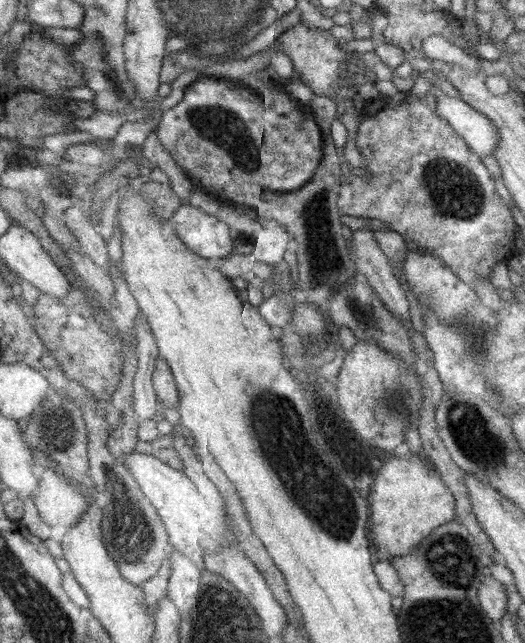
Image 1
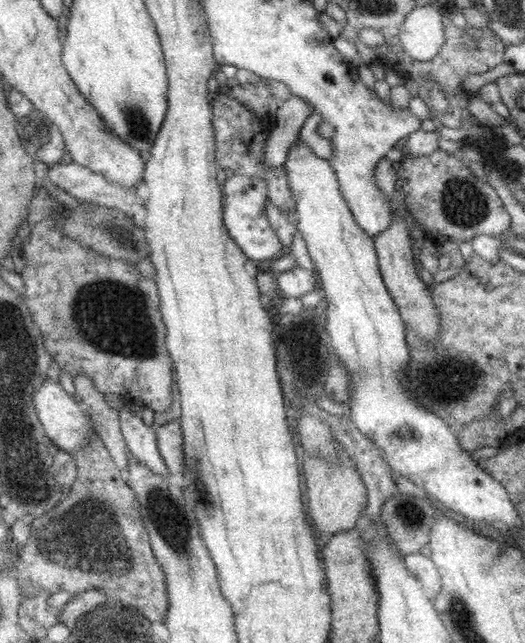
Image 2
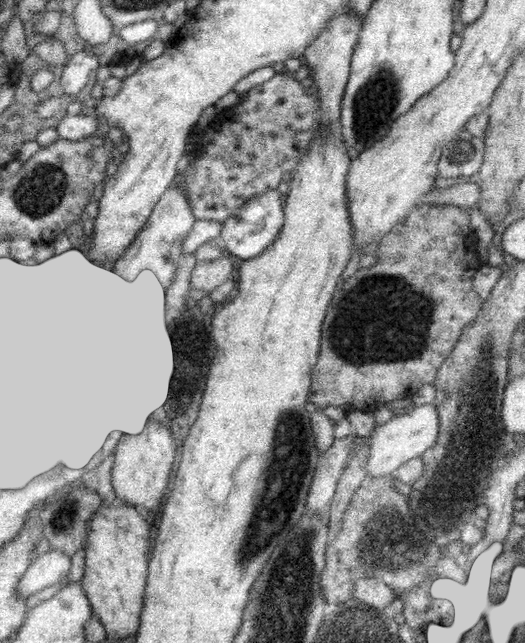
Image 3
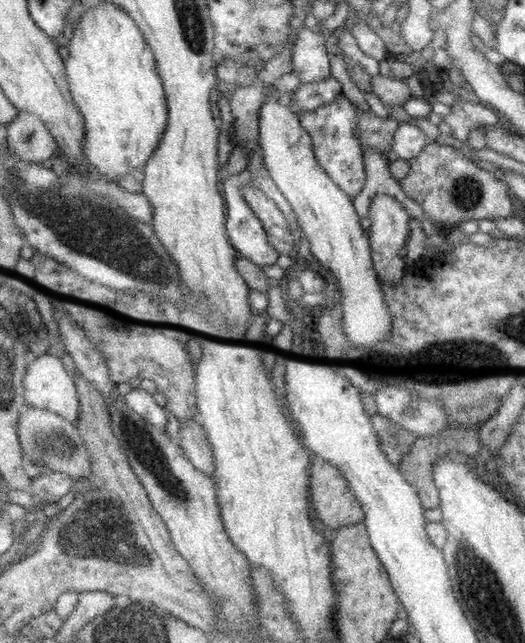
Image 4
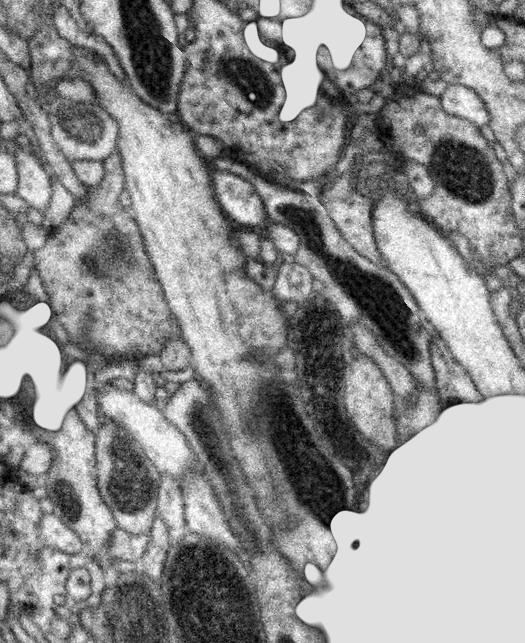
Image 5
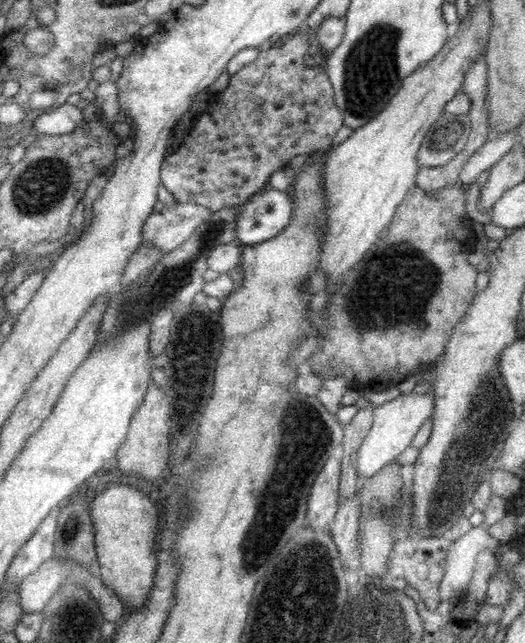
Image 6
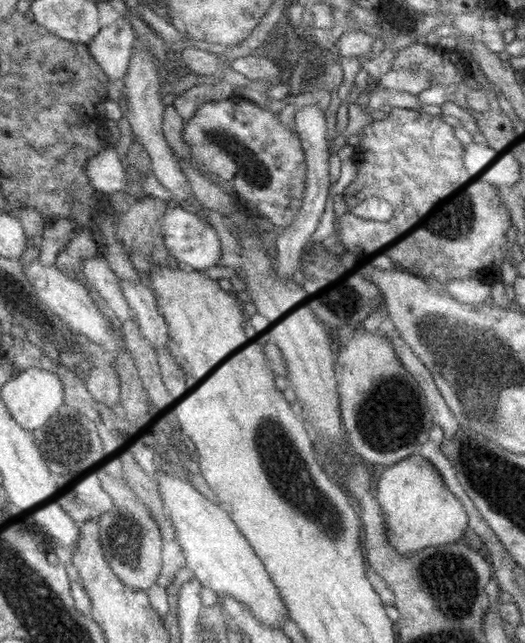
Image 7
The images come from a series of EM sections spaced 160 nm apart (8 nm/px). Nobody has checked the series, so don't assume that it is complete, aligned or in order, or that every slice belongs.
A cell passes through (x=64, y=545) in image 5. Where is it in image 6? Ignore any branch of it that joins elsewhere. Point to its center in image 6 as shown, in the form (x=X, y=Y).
(x=463, y=553)

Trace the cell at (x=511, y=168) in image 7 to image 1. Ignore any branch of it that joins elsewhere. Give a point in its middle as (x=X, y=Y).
(x=475, y=129)

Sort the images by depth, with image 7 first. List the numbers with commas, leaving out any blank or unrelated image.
7, 1, 5, 6, 3, 2, 4

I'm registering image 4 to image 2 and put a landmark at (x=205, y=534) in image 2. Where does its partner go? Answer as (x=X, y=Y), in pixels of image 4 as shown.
(x=222, y=521)

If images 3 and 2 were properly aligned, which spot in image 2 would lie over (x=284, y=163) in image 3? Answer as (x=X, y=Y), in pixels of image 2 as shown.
(x=220, y=164)

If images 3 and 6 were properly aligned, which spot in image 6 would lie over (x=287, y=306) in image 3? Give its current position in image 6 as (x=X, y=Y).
(x=289, y=288)

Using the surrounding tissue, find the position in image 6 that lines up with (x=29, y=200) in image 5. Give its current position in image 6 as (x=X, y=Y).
(x=488, y=223)

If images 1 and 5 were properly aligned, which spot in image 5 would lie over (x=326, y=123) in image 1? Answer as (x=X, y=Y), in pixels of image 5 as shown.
(x=338, y=100)

